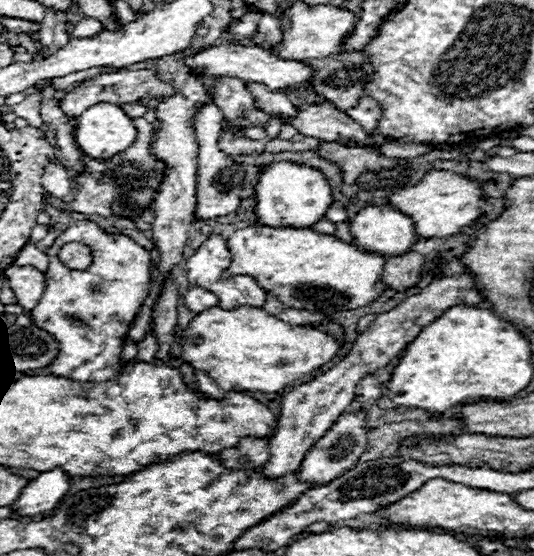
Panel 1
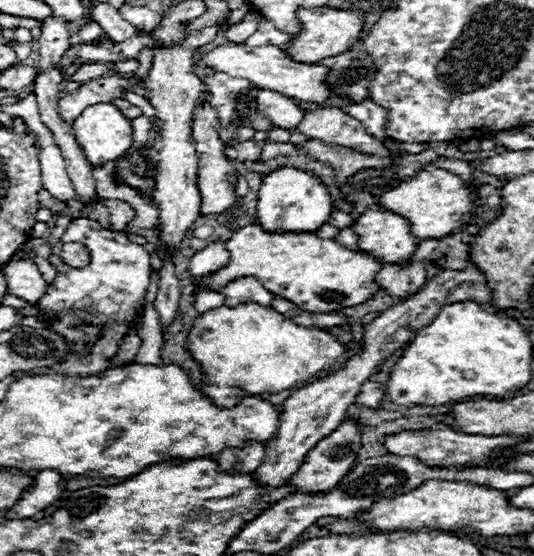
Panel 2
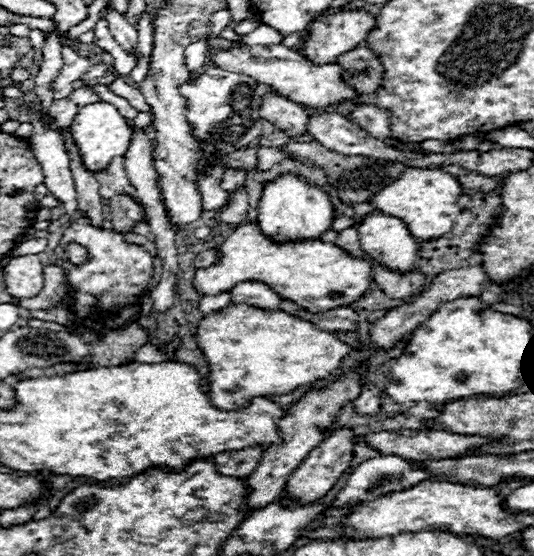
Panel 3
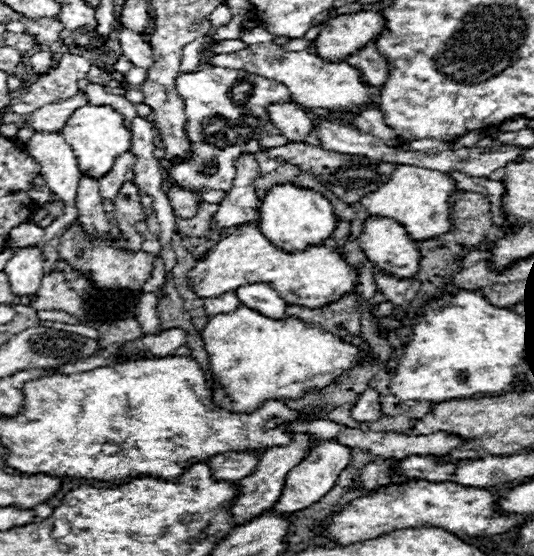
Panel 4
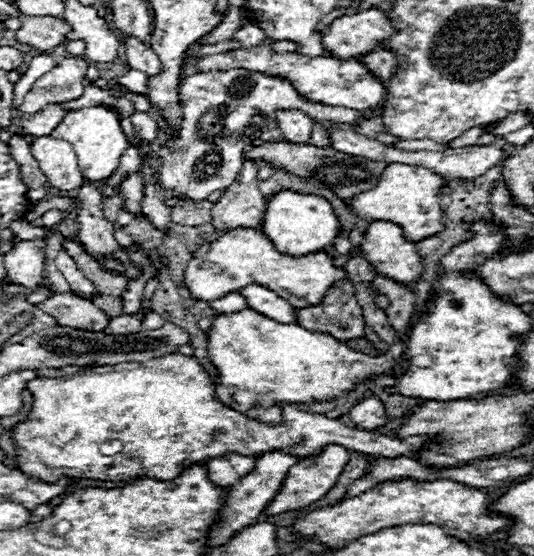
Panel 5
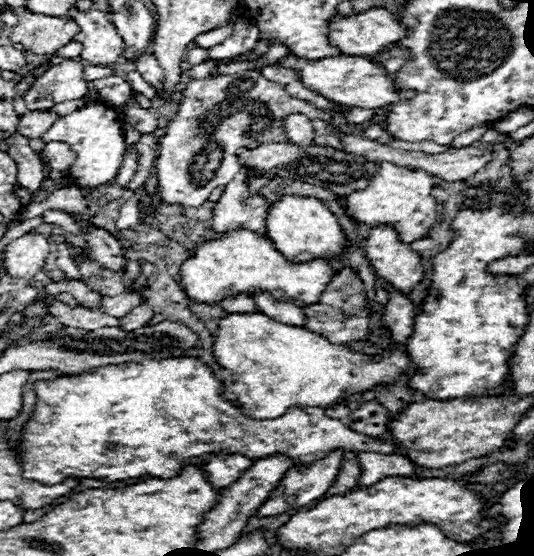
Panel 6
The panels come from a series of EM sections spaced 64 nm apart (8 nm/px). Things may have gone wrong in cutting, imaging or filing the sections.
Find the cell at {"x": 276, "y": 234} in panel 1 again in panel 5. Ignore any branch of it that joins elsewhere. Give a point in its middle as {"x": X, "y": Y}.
{"x": 242, "y": 257}

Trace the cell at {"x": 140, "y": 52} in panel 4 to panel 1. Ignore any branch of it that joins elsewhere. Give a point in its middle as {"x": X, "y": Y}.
{"x": 99, "y": 9}

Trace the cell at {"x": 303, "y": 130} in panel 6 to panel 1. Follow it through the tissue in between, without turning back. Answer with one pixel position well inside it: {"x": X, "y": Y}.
{"x": 274, "y": 104}

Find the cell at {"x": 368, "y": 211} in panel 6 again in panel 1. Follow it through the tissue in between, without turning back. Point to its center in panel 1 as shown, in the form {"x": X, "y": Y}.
{"x": 443, "y": 203}

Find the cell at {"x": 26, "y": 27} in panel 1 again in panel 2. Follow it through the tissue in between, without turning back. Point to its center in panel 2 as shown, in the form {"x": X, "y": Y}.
{"x": 3, "y": 19}

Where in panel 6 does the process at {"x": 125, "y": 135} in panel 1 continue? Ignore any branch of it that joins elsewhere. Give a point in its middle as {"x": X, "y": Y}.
{"x": 95, "y": 134}

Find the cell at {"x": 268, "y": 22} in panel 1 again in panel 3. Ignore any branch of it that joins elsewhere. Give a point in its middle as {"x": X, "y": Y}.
{"x": 264, "y": 34}

